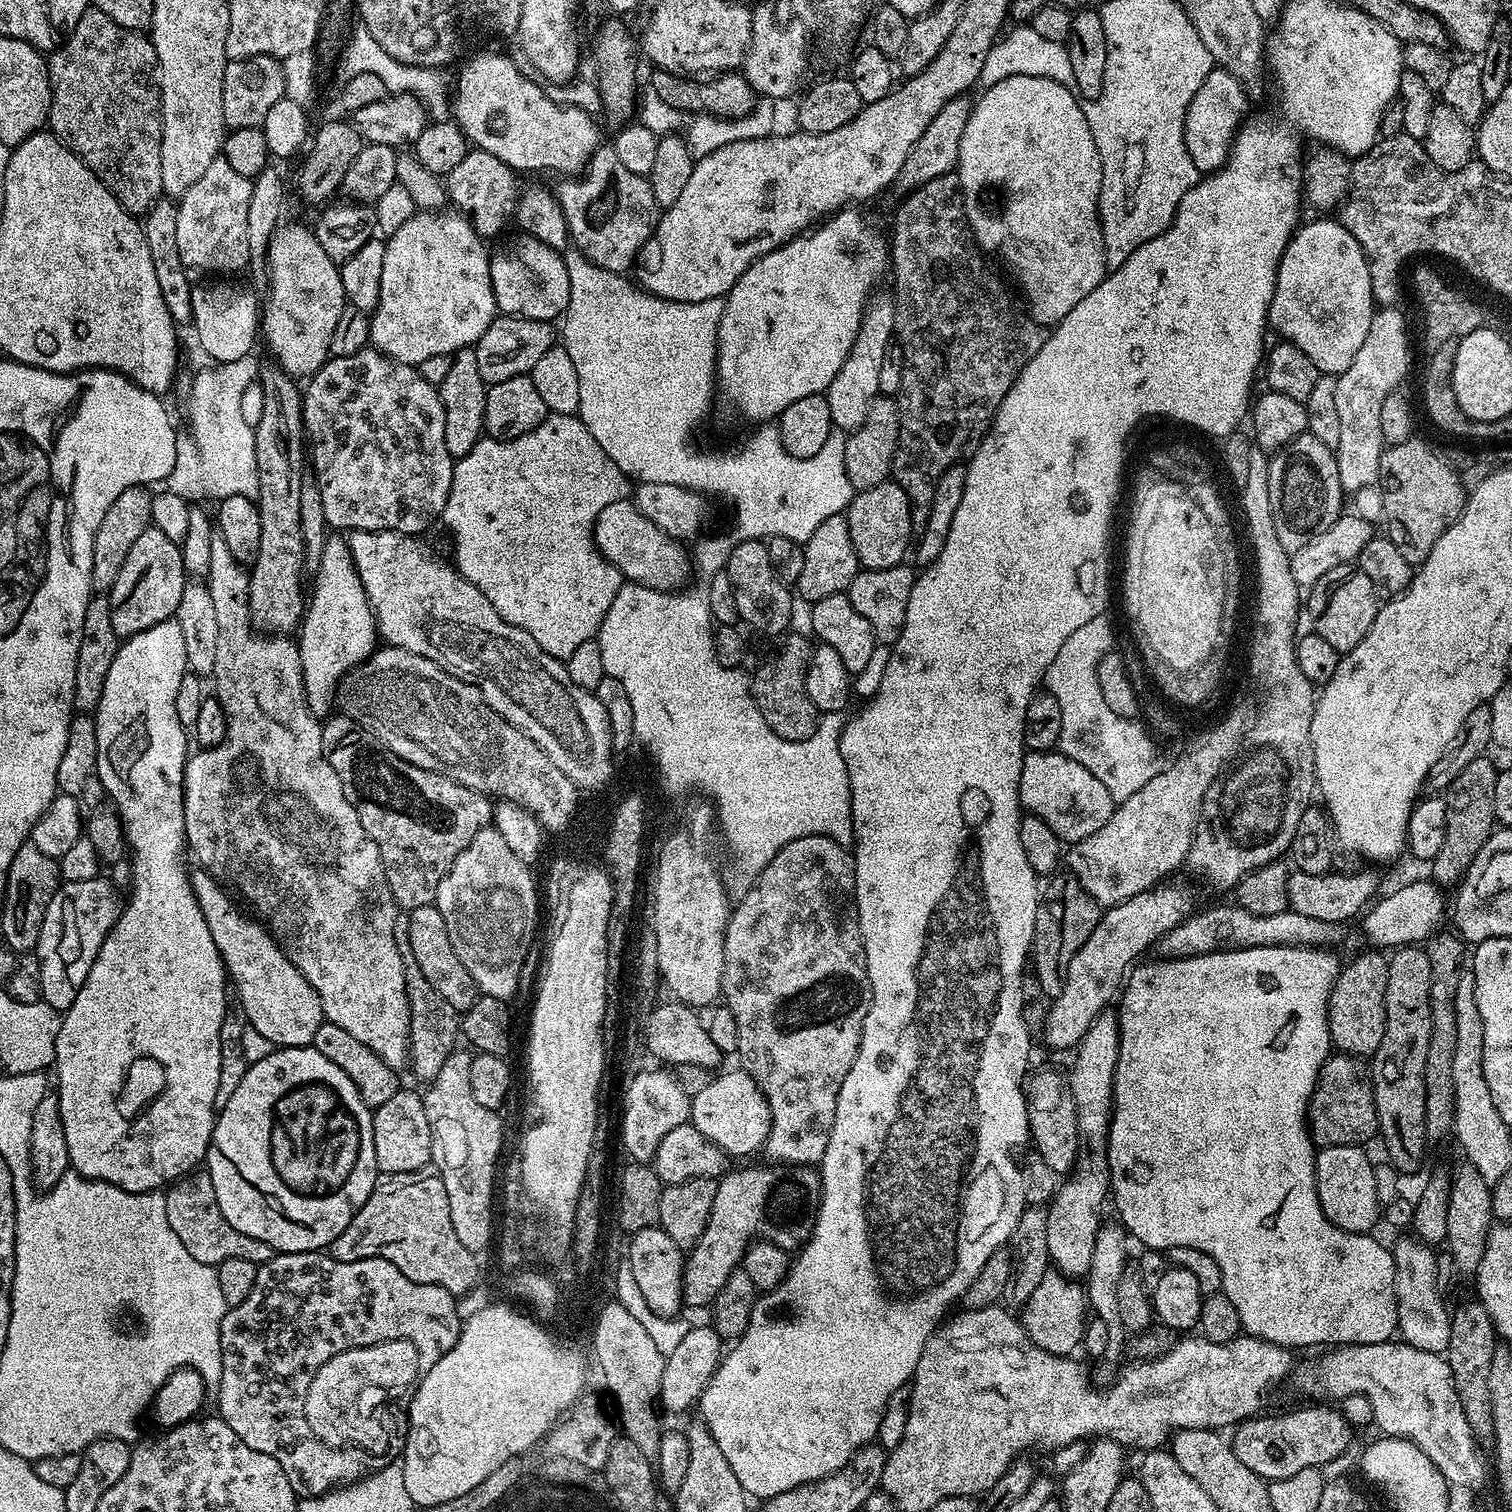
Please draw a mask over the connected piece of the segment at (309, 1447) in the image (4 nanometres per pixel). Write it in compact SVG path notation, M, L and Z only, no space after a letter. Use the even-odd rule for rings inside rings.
M324 1250L274 1254L266 1263L257 1267L254 1290L250 1290L250 1295L243 1302L238 1302L238 1306L229 1308L222 1318L222 1326L220 1327L222 1378L218 1389L218 1395L220 1395L219 1419L224 1420L226 1426L230 1426L230 1430L234 1430L234 1434L238 1434L238 1438L242 1438L242 1442L246 1442L246 1446L259 1450L262 1454L270 1454L270 1458L274 1458L274 1462L278 1462L278 1466L282 1466L282 1470L286 1470L286 1478L292 1489L295 1490L297 1497L325 1496L334 1488L339 1488L345 1484L354 1484L356 1481L364 1479L377 1467L377 1457L363 1450L353 1450L348 1446L331 1448L330 1445L323 1444L316 1437L304 1413L306 1394L310 1390L310 1382L314 1382L314 1374L318 1374L318 1370L323 1364L330 1362L330 1358L334 1358L334 1354L342 1354L346 1350L354 1350L362 1346L381 1344L391 1340L410 1342L414 1346L414 1350L418 1350L418 1366L421 1373L426 1373L430 1370L430 1366L434 1366L434 1362L438 1362L438 1358L442 1358L442 1354L450 1351L454 1342L458 1342L462 1327L462 1315L460 1316L459 1310L456 1309L456 1304L458 1304L457 1297L453 1296L450 1290L442 1290L442 1286L434 1286L433 1284L410 1282L410 1278L406 1278L406 1274L402 1274L402 1270L398 1270L398 1266L394 1266L394 1262L390 1262L386 1258L375 1256L374 1258L362 1258L358 1262L338 1262Z

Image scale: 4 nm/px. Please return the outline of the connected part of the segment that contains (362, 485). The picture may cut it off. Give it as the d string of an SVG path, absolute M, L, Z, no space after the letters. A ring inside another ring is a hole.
M371 346L358 354L333 356L325 361L325 364L313 374L308 388L306 384L303 389L302 411L306 452L310 457L310 466L318 478L318 490L322 490L322 510L326 510L326 522L336 530L348 528L347 530L358 532L402 532L406 536L424 534L420 532L426 531L435 520L437 523L444 515L454 467L454 457L450 454L450 450L446 450L446 414L438 388L422 378L416 366L392 360Z

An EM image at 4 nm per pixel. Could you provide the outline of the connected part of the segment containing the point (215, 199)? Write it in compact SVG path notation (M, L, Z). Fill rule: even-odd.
M223 154L217 156L214 162L210 162L206 174L186 190L184 196L178 200L178 253L181 261L188 270L201 268L204 272L220 272L216 274L236 274L250 264L250 242L246 238L246 217L244 216L244 204L250 204L250 190L252 180L247 176L238 174L233 170L230 162L226 162Z

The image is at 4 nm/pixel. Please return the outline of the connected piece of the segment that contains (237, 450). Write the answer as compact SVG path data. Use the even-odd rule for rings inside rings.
M255 355L221 361L202 369L194 378L190 398L192 439L177 439L174 470L166 481L167 491L186 501L194 498L250 497L260 495L256 433L244 414L244 396L259 381L260 365Z

